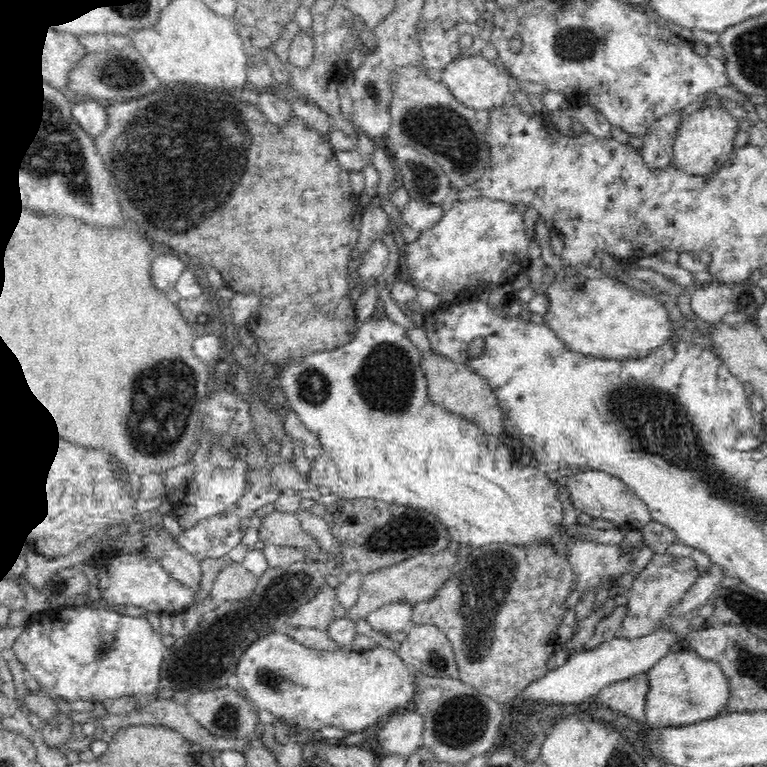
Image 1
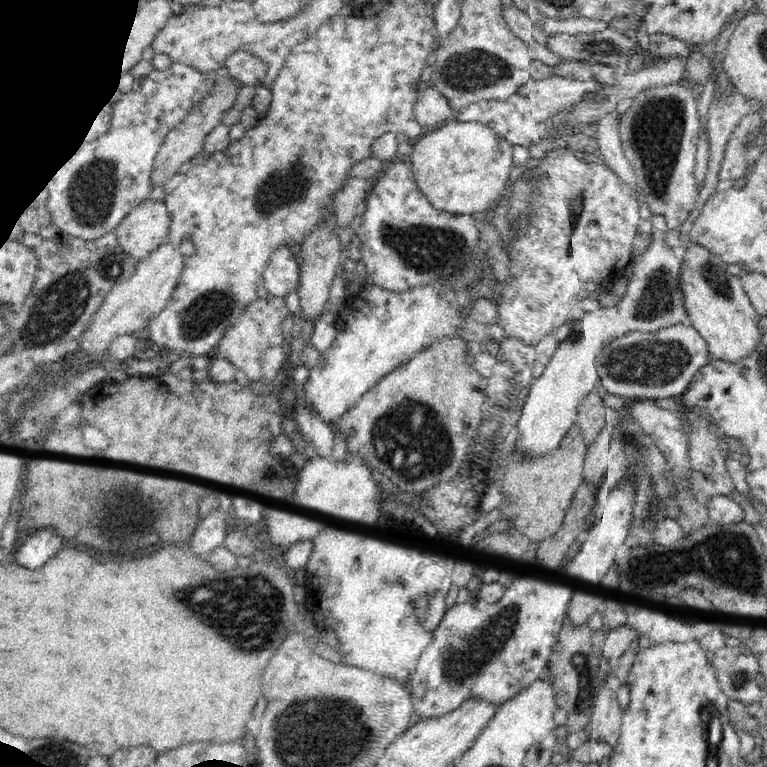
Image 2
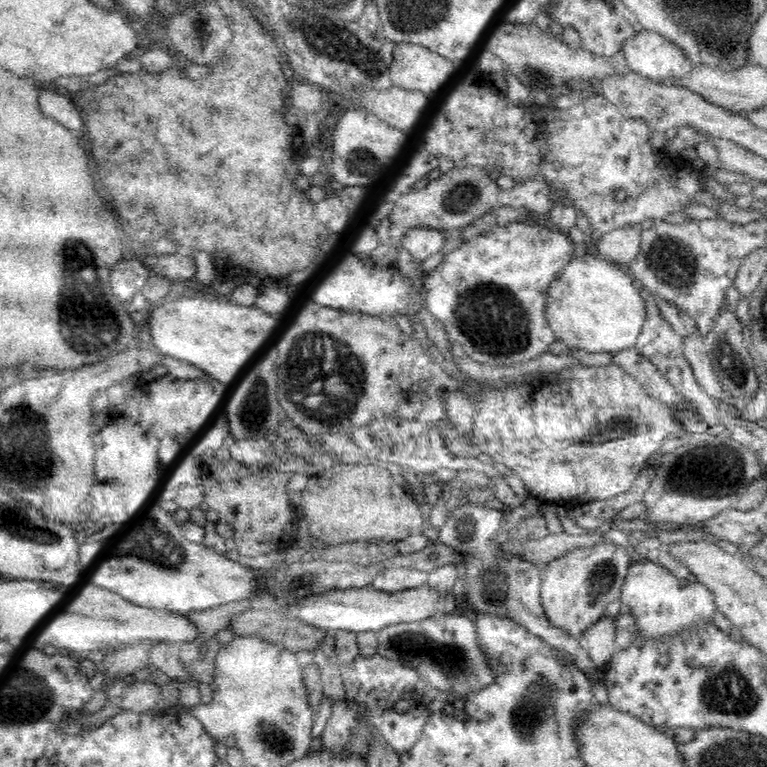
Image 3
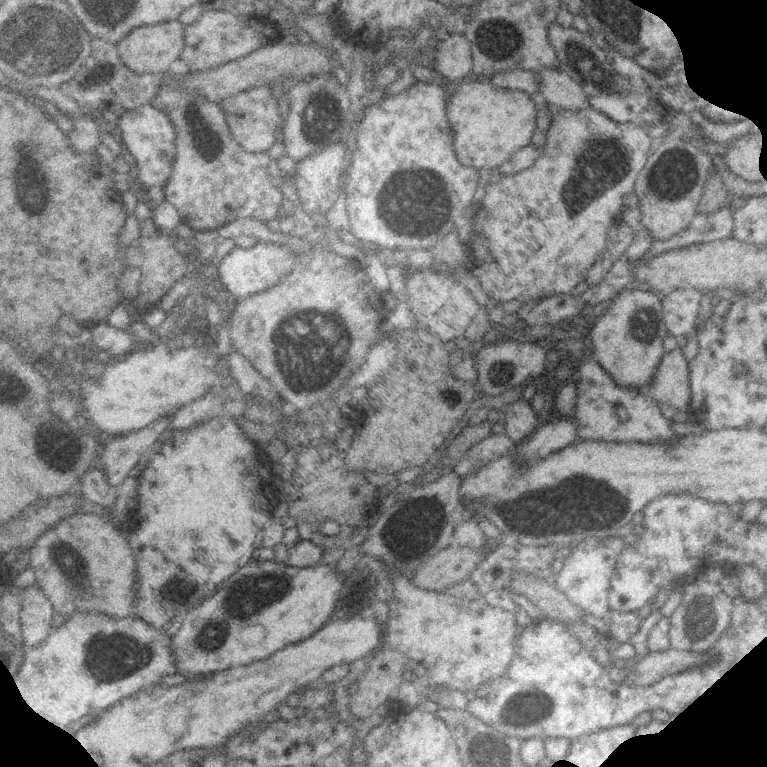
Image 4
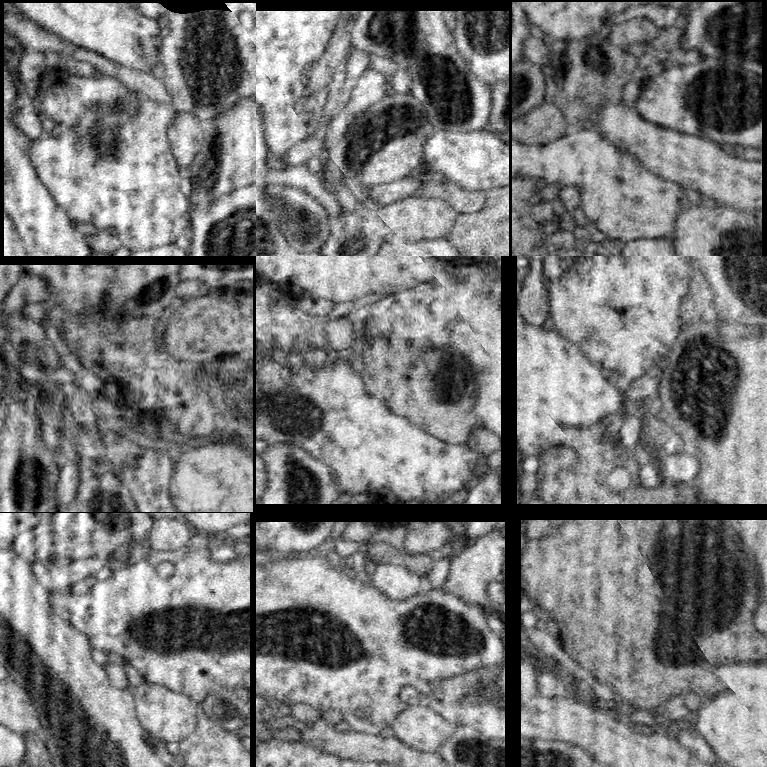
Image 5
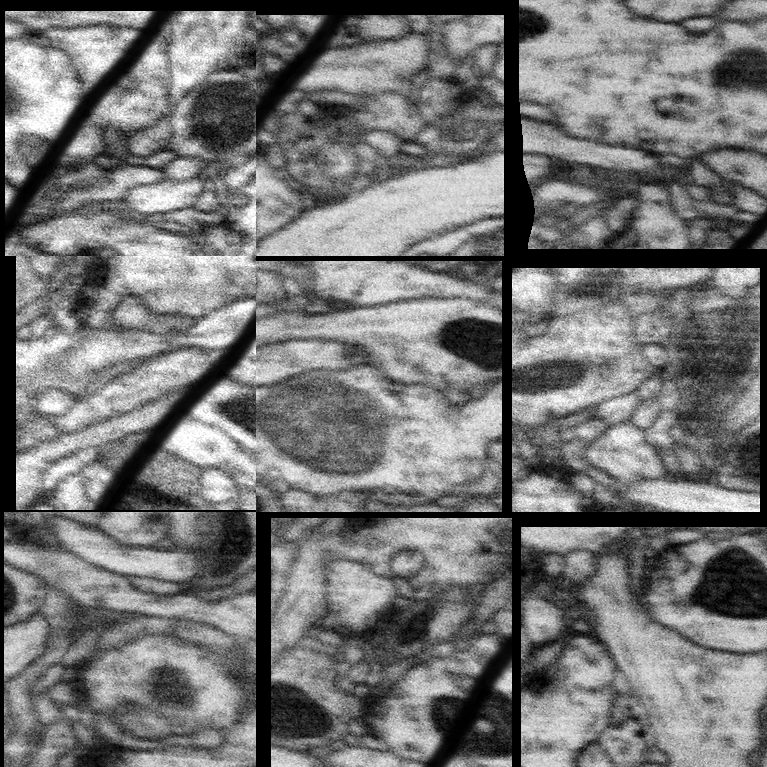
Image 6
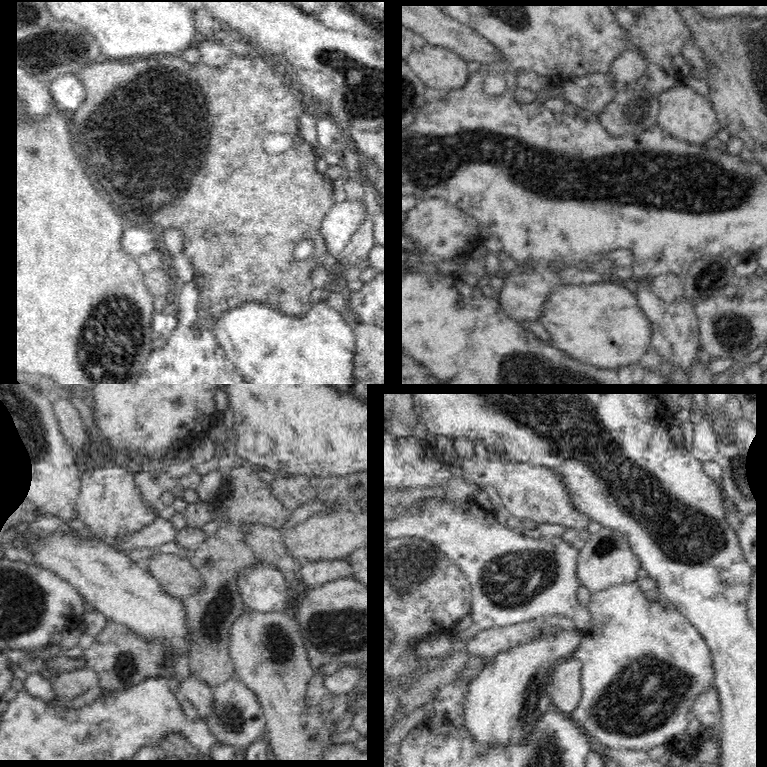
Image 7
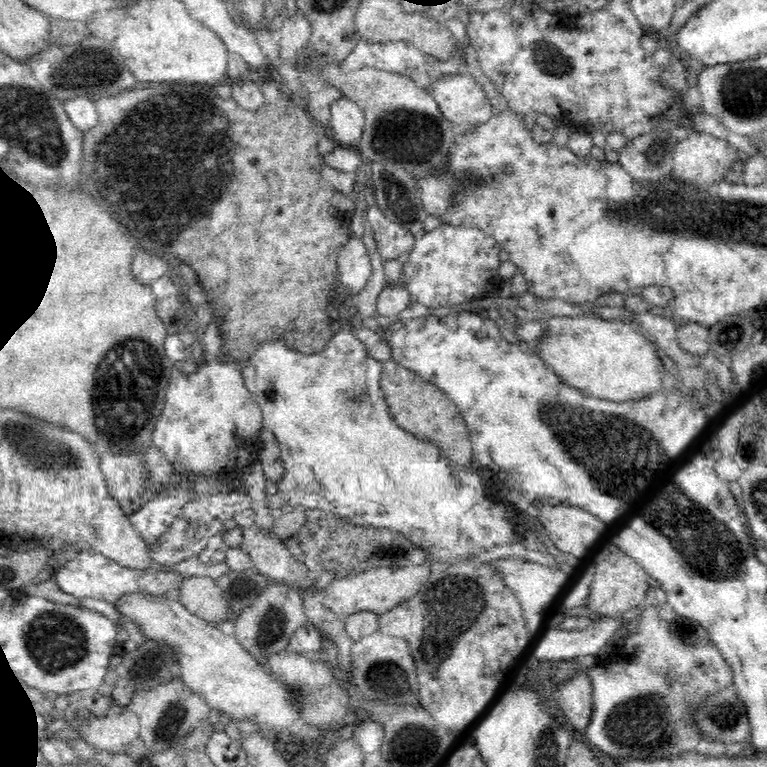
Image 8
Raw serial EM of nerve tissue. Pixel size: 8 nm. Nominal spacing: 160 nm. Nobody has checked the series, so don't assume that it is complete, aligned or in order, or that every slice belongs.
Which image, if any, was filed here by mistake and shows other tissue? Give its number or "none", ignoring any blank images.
6

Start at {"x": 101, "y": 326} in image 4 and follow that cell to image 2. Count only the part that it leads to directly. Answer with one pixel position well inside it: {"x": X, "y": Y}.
{"x": 210, "y": 531}

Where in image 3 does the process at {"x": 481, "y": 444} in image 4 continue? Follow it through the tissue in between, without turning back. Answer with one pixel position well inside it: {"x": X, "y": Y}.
{"x": 397, "y": 579}

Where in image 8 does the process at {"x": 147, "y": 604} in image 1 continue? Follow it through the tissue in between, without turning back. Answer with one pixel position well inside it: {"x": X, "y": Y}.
{"x": 93, "y": 575}

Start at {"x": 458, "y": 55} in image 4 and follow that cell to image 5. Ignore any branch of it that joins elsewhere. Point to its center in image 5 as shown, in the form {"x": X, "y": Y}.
{"x": 167, "y": 533}

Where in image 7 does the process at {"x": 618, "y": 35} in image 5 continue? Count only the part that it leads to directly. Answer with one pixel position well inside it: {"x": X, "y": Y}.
{"x": 70, "y": 684}

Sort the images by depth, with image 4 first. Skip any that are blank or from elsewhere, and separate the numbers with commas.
4, 3, 2, 5, 7, 8, 1

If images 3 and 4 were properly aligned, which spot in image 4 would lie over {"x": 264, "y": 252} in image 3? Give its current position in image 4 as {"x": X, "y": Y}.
{"x": 150, "y": 290}

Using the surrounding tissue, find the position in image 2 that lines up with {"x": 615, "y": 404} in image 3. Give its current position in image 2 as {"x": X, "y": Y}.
{"x": 556, "y": 165}

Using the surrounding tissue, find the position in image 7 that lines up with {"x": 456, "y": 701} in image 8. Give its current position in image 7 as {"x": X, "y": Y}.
{"x": 408, "y": 670}

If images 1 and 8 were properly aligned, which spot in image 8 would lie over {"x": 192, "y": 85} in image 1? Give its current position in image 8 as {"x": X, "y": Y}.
{"x": 176, "y": 87}

